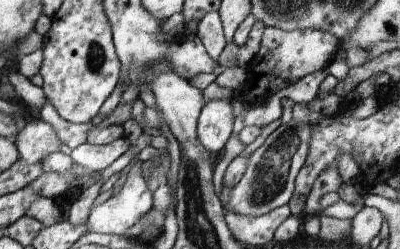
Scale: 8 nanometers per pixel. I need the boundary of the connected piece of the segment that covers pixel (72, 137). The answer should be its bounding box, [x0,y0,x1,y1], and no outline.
[40,99,93,150]

